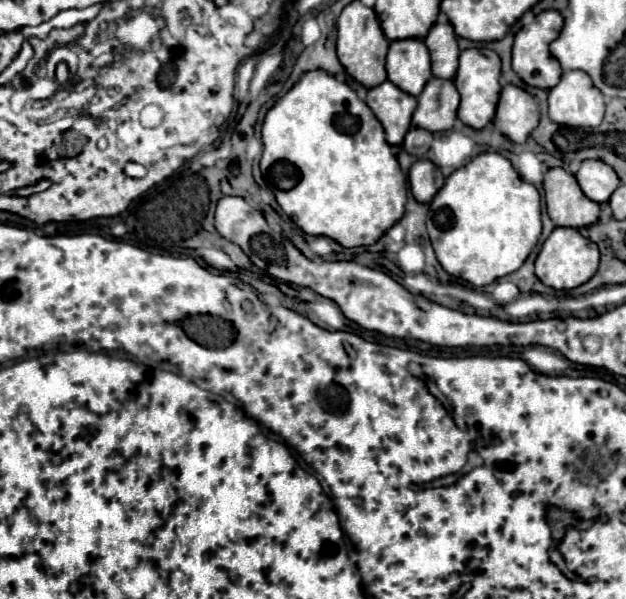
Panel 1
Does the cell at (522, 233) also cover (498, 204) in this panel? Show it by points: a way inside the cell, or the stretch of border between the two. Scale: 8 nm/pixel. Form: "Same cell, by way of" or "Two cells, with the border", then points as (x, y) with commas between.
Same cell, by way of (504, 221)

